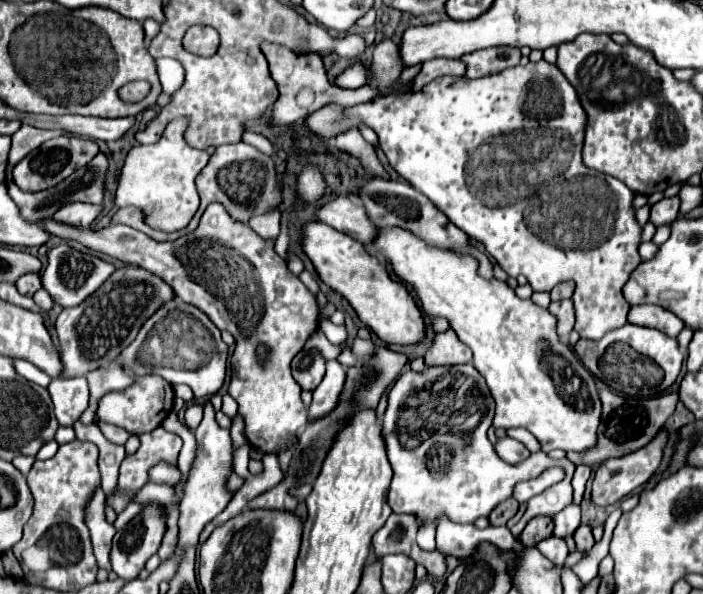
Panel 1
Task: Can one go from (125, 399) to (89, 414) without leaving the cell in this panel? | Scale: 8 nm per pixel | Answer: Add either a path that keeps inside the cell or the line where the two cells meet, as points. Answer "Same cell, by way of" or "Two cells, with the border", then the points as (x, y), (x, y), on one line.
Two cells, with the border (96, 417), (98, 400), (106, 392), (125, 390), (128, 386), (131, 386), (134, 383), (133, 375)

